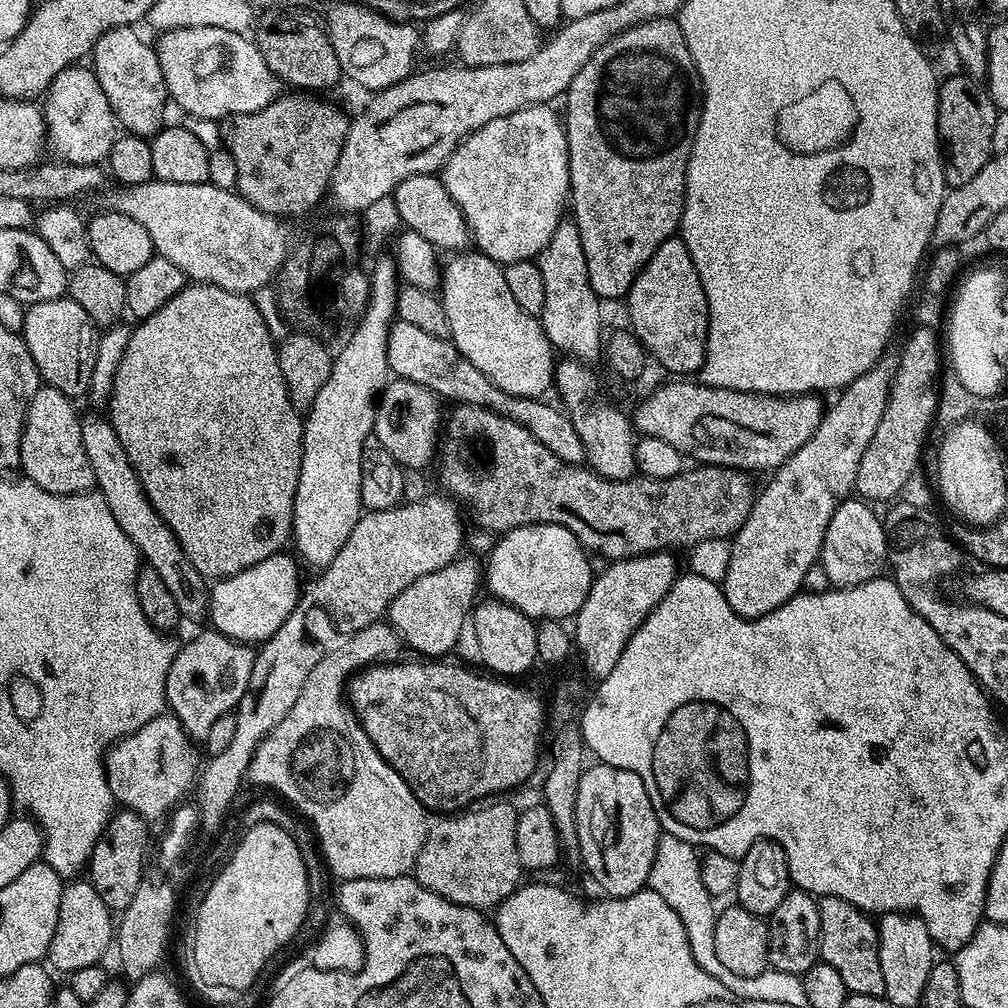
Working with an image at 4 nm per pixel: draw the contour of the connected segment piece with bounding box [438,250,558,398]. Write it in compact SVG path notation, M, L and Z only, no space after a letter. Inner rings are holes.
M464 250L453 255L449 264L445 263L440 277L438 295L442 306L446 310L446 318L450 326L450 340L456 345L456 349L478 366L494 386L498 386L506 394L515 396L543 397L547 388L554 384L554 373L558 363L554 355L552 343L544 333L544 326L537 317L526 314L522 306L518 306L517 300L510 295L506 287L506 278L501 265L489 256L485 256L479 250Z

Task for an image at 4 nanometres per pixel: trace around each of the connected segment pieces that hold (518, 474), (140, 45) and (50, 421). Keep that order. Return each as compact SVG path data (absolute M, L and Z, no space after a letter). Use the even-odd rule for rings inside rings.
M456 404L453 407L453 412L449 414L447 413L446 419L442 424L442 439L438 444L438 464L440 460L440 484L445 493L451 499L459 502L462 505L463 511L466 513L467 519L469 521L472 520L477 524L480 528L485 528L488 532L496 532L495 534L503 534L509 532L510 530L514 530L515 528L521 528L522 526L530 526L531 524L557 524L558 526L562 526L566 530L570 530L570 534L574 534L574 538L578 538L578 542L587 550L589 553L595 554L597 552L600 556L605 556L605 561L615 562L617 560L628 560L631 556L646 556L649 554L660 554L665 550L672 550L668 548L684 548L683 550L691 549L692 545L697 544L698 542L702 542L703 540L723 540L725 538L731 538L736 535L738 529L744 525L746 522L746 518L750 514L750 510L752 509L752 504L757 498L758 492L754 487L752 489L752 484L748 481L750 478L749 473L747 471L740 471L736 468L727 468L720 467L718 465L703 465L703 466L692 466L683 472L679 472L677 476L674 478L670 478L669 480L655 480L654 478L650 478L649 476L635 475L630 480L607 480L604 476L597 475L596 472L593 472L591 468L587 466L581 466L578 464L567 464L566 462L562 462L562 458L558 458L555 456L552 451L549 450L546 446L542 446L542 442L538 442L538 438L534 438L534 434L530 434L530 430L528 428L523 428L522 426L518 426L518 422L514 422L508 416L499 416L498 413L492 412L489 408L483 408L482 406L478 406L477 404Z
M135 27L115 28L98 42L90 53L90 68L96 73L98 84L116 116L116 123L125 133L151 138L160 131L164 116L164 103L170 97L162 78L162 66L158 66L156 49L136 33Z
M42 386L32 395L28 403L28 412L24 416L24 429L20 435L20 466L23 473L32 483L42 490L59 496L73 496L79 492L93 491L96 479L90 466L90 458L86 458L86 446L82 446L81 413L76 413L73 401L57 388Z

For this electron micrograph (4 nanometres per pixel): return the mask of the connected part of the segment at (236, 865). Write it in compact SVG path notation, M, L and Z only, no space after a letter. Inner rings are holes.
M272 824L256 825L247 829L243 835L245 836L241 840L235 841L232 857L222 865L212 883L207 885L205 892L208 893L201 898L200 909L196 912L196 929L192 932L192 964L196 967L196 972L200 975L202 984L209 989L214 987L214 980L248 980L248 972L260 972L257 970L256 964L261 964L264 967L268 956L277 951L278 946L291 944L294 930L302 926L302 922L308 913L308 875L294 838L290 838L290 834L286 834L286 830Z

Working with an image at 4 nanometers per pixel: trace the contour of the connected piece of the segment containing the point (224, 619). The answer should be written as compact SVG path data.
M284 550L276 552L270 558L262 558L262 562L250 566L250 570L242 570L242 574L217 579L211 585L206 616L207 619L212 619L211 627L215 631L226 634L226 638L237 640L239 644L259 646L280 629L282 622L286 622L286 618L290 618L294 606L300 601L302 591L302 583L300 584L301 565L295 555L289 554L287 556L286 553L287 551Z

